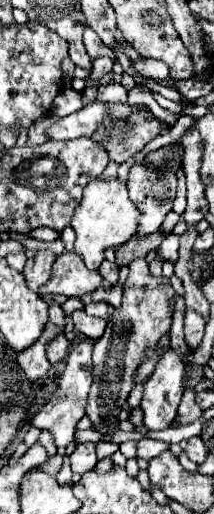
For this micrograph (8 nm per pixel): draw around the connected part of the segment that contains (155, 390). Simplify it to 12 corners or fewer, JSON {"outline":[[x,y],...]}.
{"outline":[[169,349],[145,383],[147,429],[171,425],[185,363]]}

